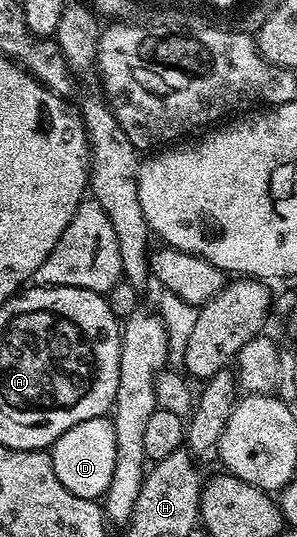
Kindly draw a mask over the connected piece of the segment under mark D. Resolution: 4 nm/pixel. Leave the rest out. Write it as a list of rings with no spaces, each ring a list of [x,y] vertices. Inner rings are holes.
[[[108,415],[86,419],[86,423],[70,427],[70,431],[66,431],[66,435],[62,435],[50,447],[54,473],[58,475],[62,487],[91,501],[103,498],[110,487],[110,479],[114,476],[115,455],[114,423]]]

